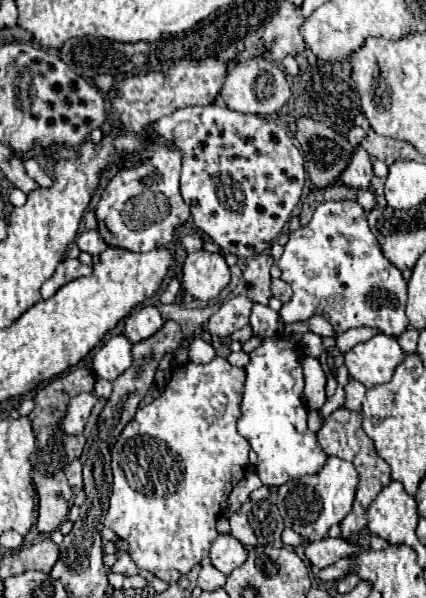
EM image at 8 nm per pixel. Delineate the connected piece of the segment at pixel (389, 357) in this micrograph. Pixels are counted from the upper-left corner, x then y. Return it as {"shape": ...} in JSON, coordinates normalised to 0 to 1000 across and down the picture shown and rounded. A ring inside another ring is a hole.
{"shape":[[[890,557],[862,574],[843,574],[819,590],[810,590],[819,627],[847,637],[862,651],[918,637],[923,620],[946,600],[951,590],[932,567],[904,557]]]}

